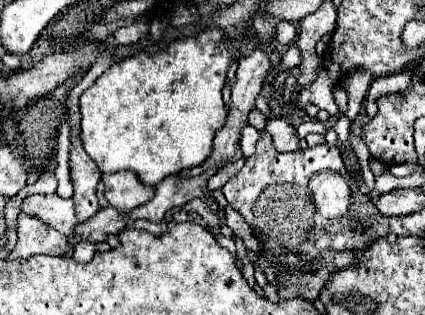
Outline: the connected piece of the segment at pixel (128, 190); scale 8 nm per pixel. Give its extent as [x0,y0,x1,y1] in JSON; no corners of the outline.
[102,170,156,212]

